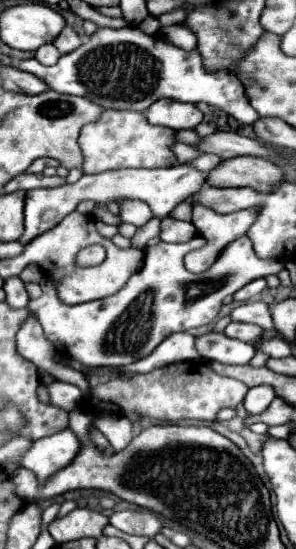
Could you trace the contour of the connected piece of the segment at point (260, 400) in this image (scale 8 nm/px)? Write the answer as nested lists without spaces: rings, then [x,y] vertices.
[[[256,386],[250,388],[246,398],[244,398],[244,406],[248,410],[248,414],[260,414],[268,408],[268,404],[274,400],[274,390],[272,386]]]

